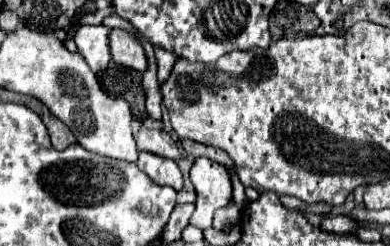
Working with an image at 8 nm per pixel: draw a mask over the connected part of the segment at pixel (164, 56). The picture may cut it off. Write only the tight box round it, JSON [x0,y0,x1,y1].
[154,46,176,82]

